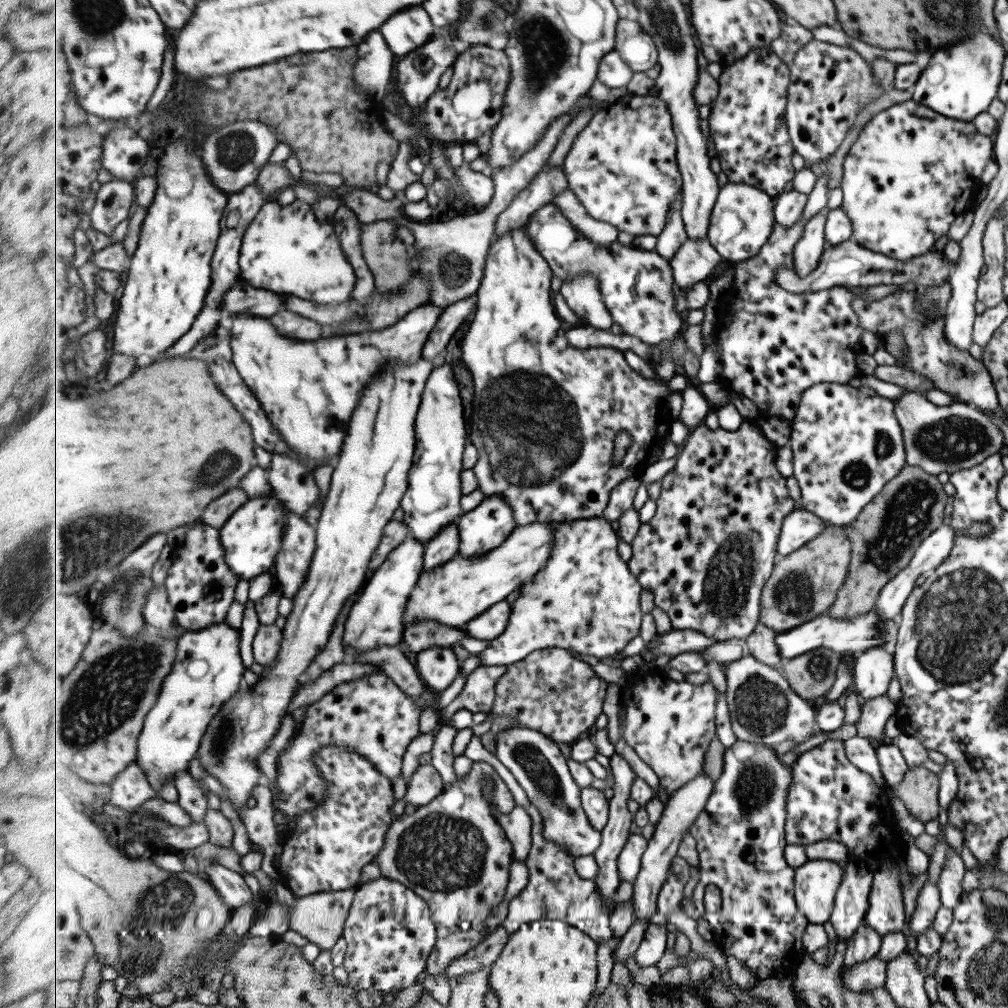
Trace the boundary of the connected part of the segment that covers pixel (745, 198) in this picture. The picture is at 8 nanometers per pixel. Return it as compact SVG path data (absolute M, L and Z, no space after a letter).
M728 182L720 188L719 198L713 208L708 240L727 262L736 264L754 257L773 235L777 223L775 204L774 198L751 184Z

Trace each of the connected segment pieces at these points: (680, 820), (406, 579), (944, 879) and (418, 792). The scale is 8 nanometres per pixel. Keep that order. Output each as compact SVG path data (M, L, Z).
M703 772L694 779L670 796L655 825L653 836L648 840L648 847L642 858L642 867L634 882L633 902L636 908L636 920L651 920L658 911L658 896L667 882L673 859L677 856L677 850L683 842L683 834L689 832L690 828L694 826L699 815L705 812L709 798L713 796L716 782L713 782L714 778L709 773Z
M413 533L391 551L387 560L367 580L359 596L355 597L345 621L342 637L347 664L357 663L357 656L379 646L397 646L404 638L406 606L424 572L427 544Z
M949 847L936 884L941 906L952 909L958 904L962 893L962 876L965 871L960 855Z
M432 764L420 765L405 796L396 803L401 809L405 804L417 807L426 805L435 800L444 789L441 773Z

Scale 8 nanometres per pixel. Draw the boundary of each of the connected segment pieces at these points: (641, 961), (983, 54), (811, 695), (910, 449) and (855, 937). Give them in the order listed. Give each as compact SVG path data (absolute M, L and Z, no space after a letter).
M653 924L647 928L643 942L635 954L635 961L640 968L656 966L667 950L667 926Z
M981 20L972 32L964 34L948 46L930 52L926 66L912 85L911 100L925 105L943 117L958 121L971 121L986 110L996 97L1001 80L1003 47L982 26Z
M819 647L785 661L784 676L799 697L817 702L817 696L825 694L829 686L833 686L840 658L841 653Z
M906 391L894 402L893 412L901 429L906 464L918 466L933 476L939 472L949 474L956 470L971 468L984 458L1004 450L1004 438L999 428L991 422L985 413L965 403L956 402L947 406L937 406L923 398L919 392Z
M862 923L855 933L847 938L841 964L850 967L856 962L863 962L877 954L879 944L880 936L875 933L875 930L869 930L869 926Z

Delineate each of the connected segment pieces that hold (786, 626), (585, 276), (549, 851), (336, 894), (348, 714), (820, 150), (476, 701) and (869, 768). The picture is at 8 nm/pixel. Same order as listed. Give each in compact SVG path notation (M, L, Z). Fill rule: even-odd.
M826 523L826 527L816 535L811 542L795 550L787 556L781 557L776 562L772 576L769 577L767 584L762 592L762 611L760 622L779 632L785 632L795 628L800 622L811 621L813 616L825 612L831 606L843 585L844 578L848 574L848 564L850 561L850 542L845 536L847 526L833 526Z
M590 270L563 282L560 293L571 311L581 319L588 320L589 325L609 330L615 324L600 291L599 279Z
M533 804L527 810L533 821L532 849L526 861L530 870L529 884L509 902L508 917L503 923L508 936L527 924L549 919L568 922L589 934L597 944L609 942L613 938L610 914L604 911L604 900L596 882L581 878L575 868L575 857L561 843L545 838L541 811Z
M356 889L318 892L296 898L294 907L289 912L289 930L305 937L307 942L316 944L321 950L331 950L345 934L346 920L354 903Z
M384 673L363 676L359 680L343 682L333 692L320 701L309 705L305 722L294 736L293 742L278 759L277 772L271 774L272 783L277 782L281 796L272 802L274 810L282 810L288 818L286 829L279 835L280 844L292 836L300 816L316 808L327 797L324 774L314 758L328 744L344 746L357 754L362 754L372 762L387 778L395 782L402 774L404 756L408 746L421 735L419 727L420 704Z
M815 39L795 55L791 78L787 123L793 144L807 163L822 166L853 126L855 116L883 88L879 86L871 64L867 64L854 49Z
M480 665L467 677L467 684L463 692L452 700L448 707L440 714L441 724L439 729L451 720L451 716L459 709L470 711L472 714L481 712L489 714L493 712L493 705L497 698L497 682L505 672L509 672L509 666L489 666Z
M857 735L844 740L843 745L848 761L853 763L853 766L872 775L873 782L876 782L876 785L882 788L885 780L883 780L879 763L876 759L876 745L867 739L859 738Z

